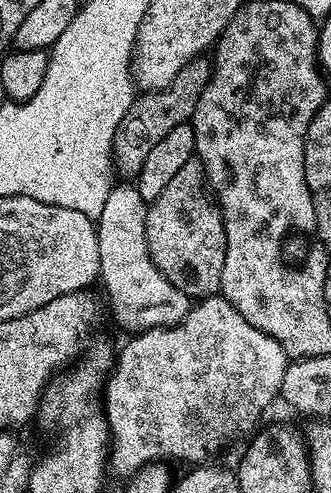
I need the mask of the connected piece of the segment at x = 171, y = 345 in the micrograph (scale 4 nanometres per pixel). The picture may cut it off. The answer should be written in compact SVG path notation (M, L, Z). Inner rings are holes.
M220 293L194 302L190 306L185 320L175 324L174 327L156 327L150 331L134 334L130 339L133 340L122 349L121 356L119 354L116 356L113 369L109 373L109 378L105 380L103 388L103 410L111 436L107 463L112 474L114 471L115 474L122 475L122 477L134 475L148 463L165 463L170 461L169 459L174 459L177 463L189 463L185 465L201 465L212 460L209 459L212 455L219 454L228 443L235 442L240 435L248 436L262 422L262 420L260 421L261 414L272 405L273 398L276 400L280 396L283 373L289 368L291 362L289 356L285 354L283 345L279 345L279 341L275 341L275 337L255 329L255 325L251 325L251 321L247 321L247 317L243 317L243 313L239 313L239 309L235 309L235 305L231 305L231 301L227 301Z

